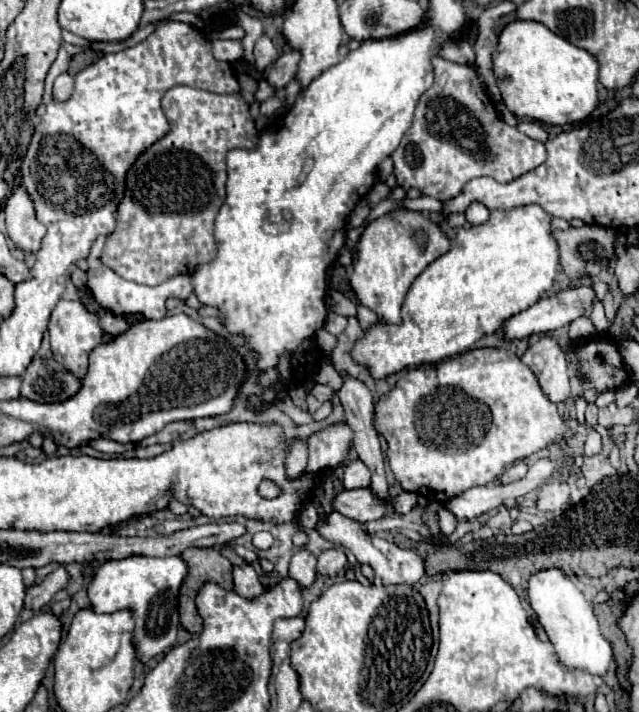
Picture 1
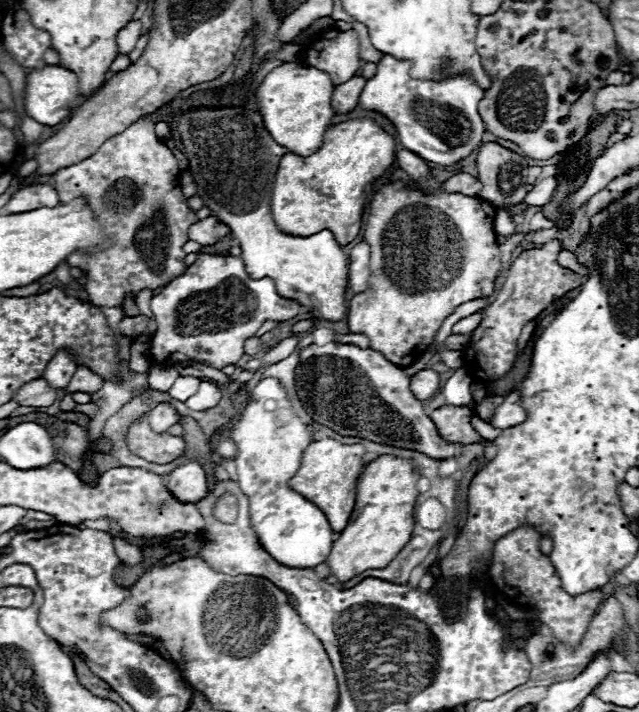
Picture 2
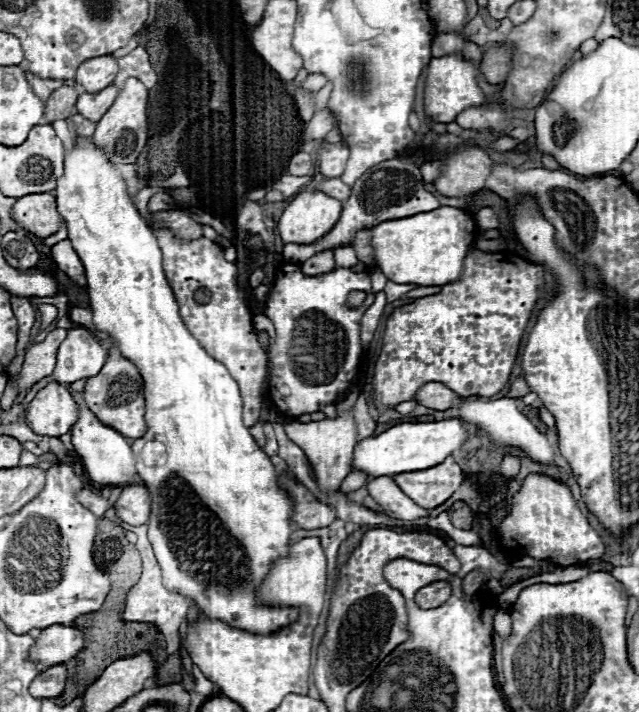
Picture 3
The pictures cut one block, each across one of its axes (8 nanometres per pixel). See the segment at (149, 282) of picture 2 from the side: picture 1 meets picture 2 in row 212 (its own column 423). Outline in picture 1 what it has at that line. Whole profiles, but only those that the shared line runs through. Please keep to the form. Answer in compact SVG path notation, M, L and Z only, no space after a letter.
M434 58L436 80L416 106L414 124L392 152L394 176L402 188L418 188L424 196L448 200L460 194L462 186L478 176L490 176L508 184L538 168L546 160L542 142L528 138L508 126L494 108L492 98L482 92L474 66Z

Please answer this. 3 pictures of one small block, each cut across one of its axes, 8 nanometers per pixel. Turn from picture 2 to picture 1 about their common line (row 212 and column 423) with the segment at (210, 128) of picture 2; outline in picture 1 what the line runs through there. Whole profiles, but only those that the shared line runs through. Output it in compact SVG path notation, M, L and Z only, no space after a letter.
M396 208L366 226L356 246L356 262L350 284L360 304L376 312L380 320L388 324L402 324L400 308L408 288L422 274L422 270L448 252L448 248L450 240L438 228L438 224L430 222L430 218L426 218L422 212Z

